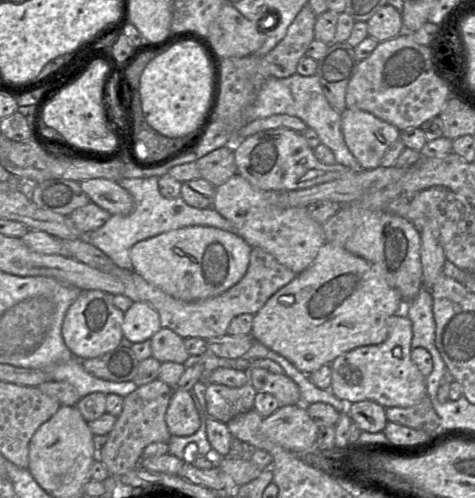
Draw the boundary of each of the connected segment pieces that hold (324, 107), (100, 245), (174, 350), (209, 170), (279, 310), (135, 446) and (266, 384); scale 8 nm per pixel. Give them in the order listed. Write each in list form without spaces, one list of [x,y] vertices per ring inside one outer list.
[[[295,73],[287,78],[269,77],[266,79],[254,102],[244,110],[244,124],[276,114],[298,117],[308,128],[312,128],[317,133],[321,144],[333,152],[336,163],[354,171],[362,170],[361,165],[345,144],[341,130],[341,113],[332,108],[327,101],[316,74],[302,76]]]
[[[159,176],[142,178],[126,178],[118,181],[119,185],[128,191],[134,199],[134,210],[128,215],[111,215],[108,221],[100,228],[83,233],[86,240],[95,246],[120,268],[133,271],[130,259],[130,249],[138,242],[157,236],[173,229],[186,226],[209,226],[235,233],[235,227],[223,218],[213,207],[198,209],[189,206],[180,197],[167,199],[163,197],[158,186]]]
[[[161,328],[152,336],[151,351],[152,357],[160,363],[184,364],[190,357],[184,346],[184,339],[168,328]]]
[[[233,144],[215,149],[197,159],[195,162],[200,177],[208,181],[214,187],[225,183],[237,173]]]
[[[326,241],[313,262],[271,296],[254,315],[250,335],[309,376],[352,349],[384,342],[388,336],[387,319],[403,308],[400,293],[387,283],[374,265],[338,244]]]
[[[156,379],[124,398],[123,409],[116,423],[107,435],[108,440],[98,452],[100,461],[112,476],[121,476],[139,466],[144,449],[151,443],[168,443],[171,434],[165,422],[173,389],[166,383]]]
[[[251,367],[249,382],[257,392],[274,396],[280,406],[300,404],[300,392],[297,384],[285,374],[273,374],[262,368]]]

